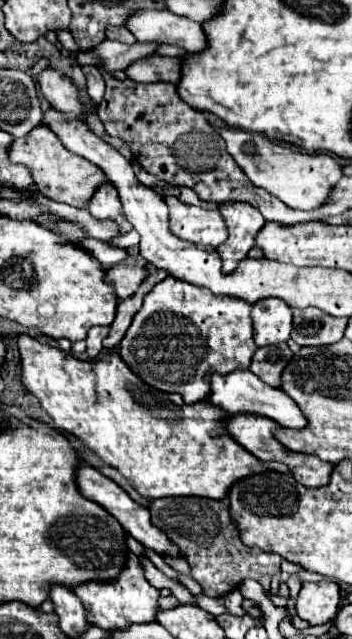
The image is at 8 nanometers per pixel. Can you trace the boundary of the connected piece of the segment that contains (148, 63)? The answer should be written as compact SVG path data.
M150 55L150 57L130 63L124 69L124 73L128 79L132 79L136 83L154 83L154 81L178 83L178 69L180 69L178 57L172 59L172 57Z

